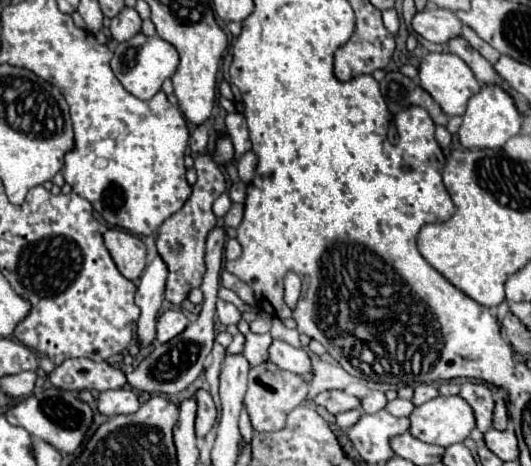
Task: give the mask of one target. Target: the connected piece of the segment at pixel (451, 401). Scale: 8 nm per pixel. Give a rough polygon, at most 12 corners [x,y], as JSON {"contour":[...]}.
{"contour":[[458,395],[434,397],[410,413],[410,435],[448,447],[476,427]]}

